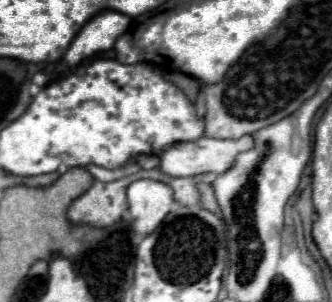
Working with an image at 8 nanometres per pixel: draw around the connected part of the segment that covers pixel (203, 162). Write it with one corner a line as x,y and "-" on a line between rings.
246,135
238,141
218,141
218,139
210,139
210,137
200,137
196,141
174,143
158,155
158,159
160,159
158,169
170,177
192,177
192,175
200,175
200,173
224,173
234,163
236,153
250,149
250,145
252,145
250,135

